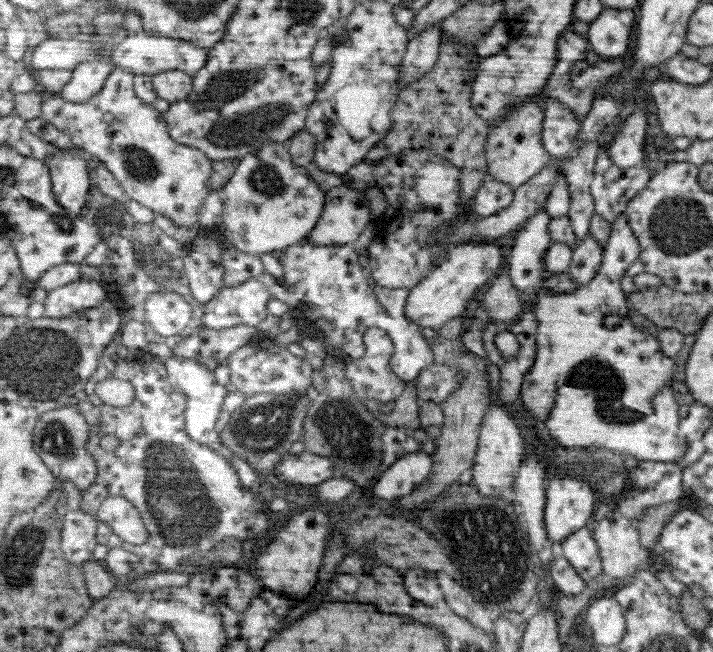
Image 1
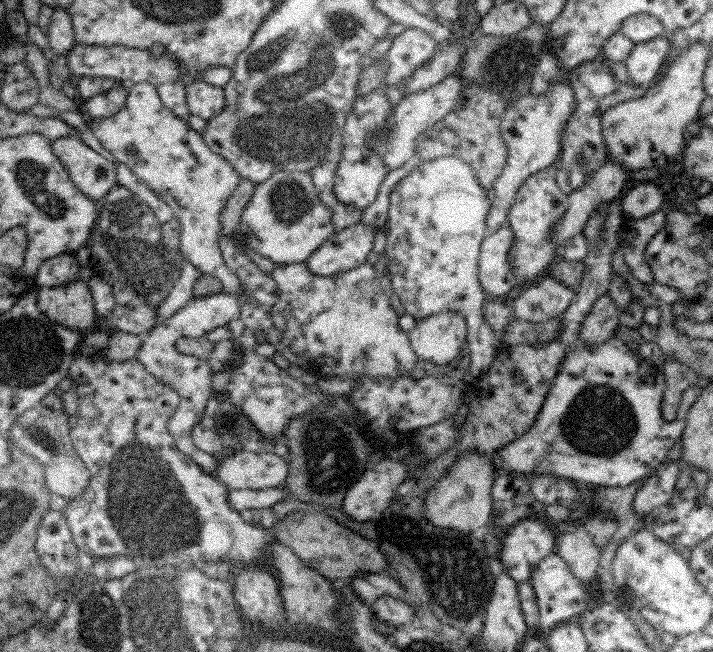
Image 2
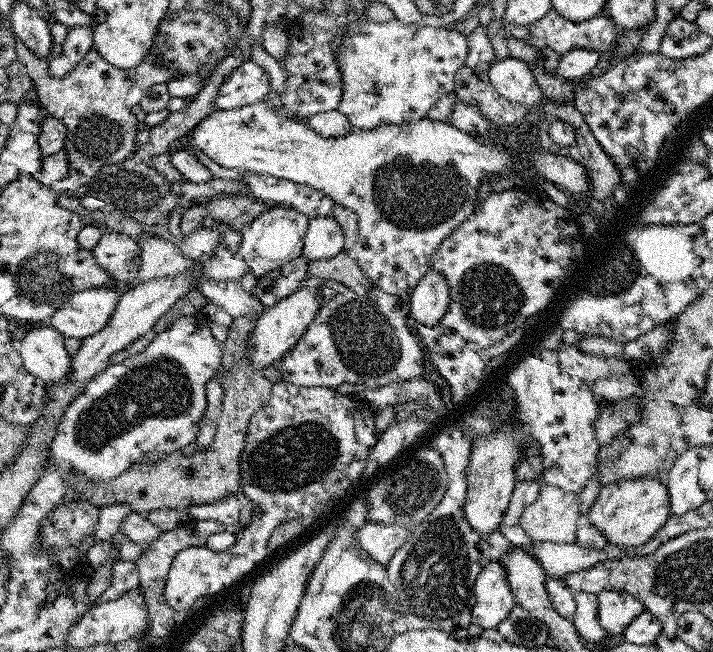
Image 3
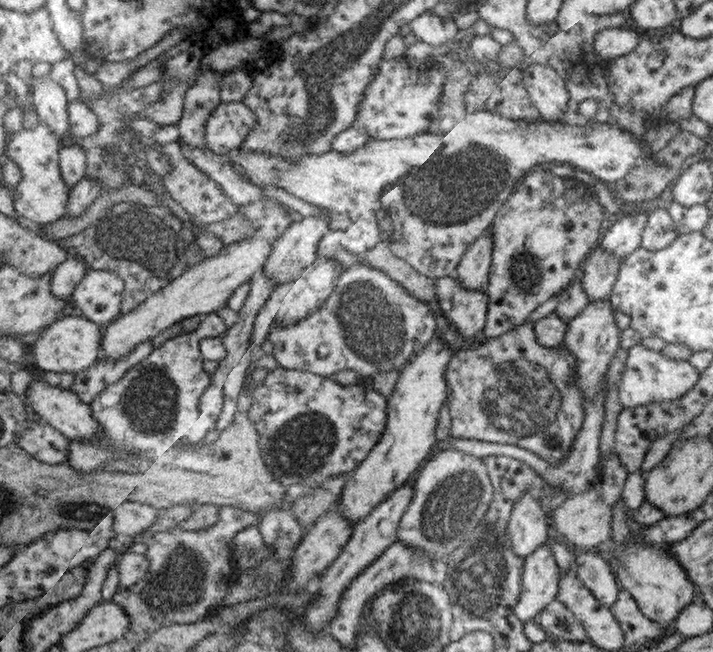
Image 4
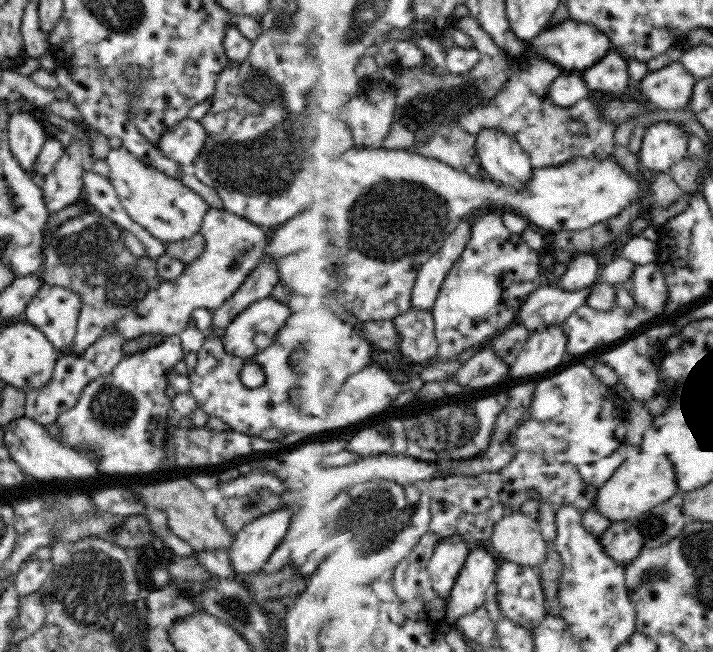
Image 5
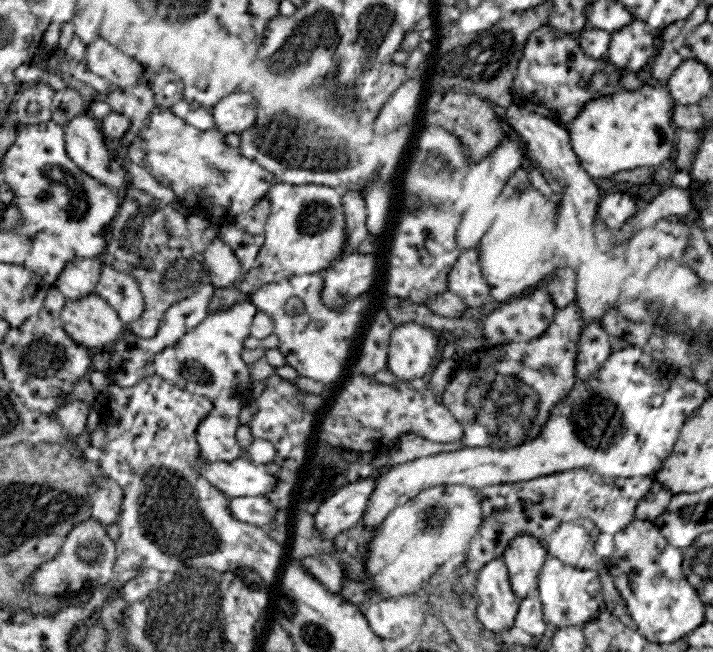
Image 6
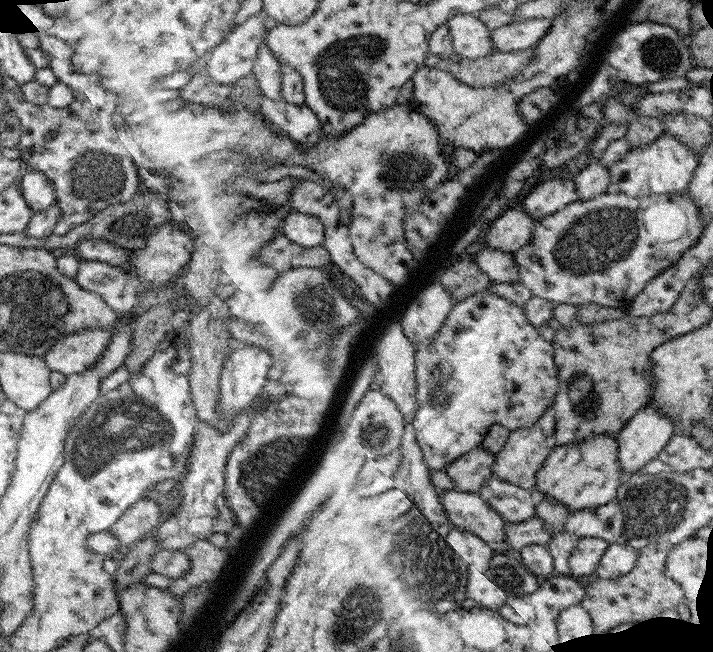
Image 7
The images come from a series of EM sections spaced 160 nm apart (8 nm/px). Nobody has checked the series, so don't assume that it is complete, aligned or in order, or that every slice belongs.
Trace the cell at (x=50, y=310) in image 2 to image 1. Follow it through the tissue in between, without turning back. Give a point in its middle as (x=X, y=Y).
(x=64, y=302)

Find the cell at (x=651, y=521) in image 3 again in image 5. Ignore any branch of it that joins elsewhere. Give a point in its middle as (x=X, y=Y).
(x=646, y=479)

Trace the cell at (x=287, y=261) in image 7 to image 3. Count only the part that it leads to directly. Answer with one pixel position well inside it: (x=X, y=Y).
(x=343, y=268)

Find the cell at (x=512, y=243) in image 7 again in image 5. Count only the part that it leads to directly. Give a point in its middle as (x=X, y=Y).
(x=581, y=273)

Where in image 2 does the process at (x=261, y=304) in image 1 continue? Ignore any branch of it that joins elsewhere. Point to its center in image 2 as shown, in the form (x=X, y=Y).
(x=192, y=378)

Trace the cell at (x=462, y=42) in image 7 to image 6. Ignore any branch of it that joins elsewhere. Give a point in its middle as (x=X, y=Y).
(x=551, y=146)

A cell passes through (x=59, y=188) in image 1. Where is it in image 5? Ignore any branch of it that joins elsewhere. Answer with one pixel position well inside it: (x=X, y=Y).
(x=27, y=140)

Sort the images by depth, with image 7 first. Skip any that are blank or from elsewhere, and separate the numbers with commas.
7, 3, 4, 5, 6, 2, 1

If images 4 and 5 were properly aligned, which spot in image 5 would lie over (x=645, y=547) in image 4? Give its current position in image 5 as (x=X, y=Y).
(x=578, y=568)

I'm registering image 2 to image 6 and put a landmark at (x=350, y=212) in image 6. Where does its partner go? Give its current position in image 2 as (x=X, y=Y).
(x=319, y=204)

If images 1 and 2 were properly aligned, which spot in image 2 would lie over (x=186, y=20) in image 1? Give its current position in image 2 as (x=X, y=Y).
(x=217, y=31)

